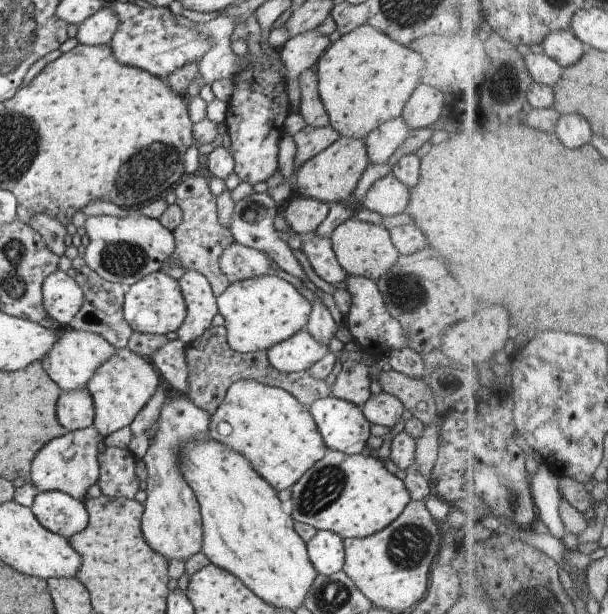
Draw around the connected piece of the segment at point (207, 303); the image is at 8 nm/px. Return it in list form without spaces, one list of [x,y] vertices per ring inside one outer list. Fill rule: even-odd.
[[[189,270],[178,279],[186,305],[185,320],[175,333],[186,346],[200,338],[219,313],[215,294],[209,280],[198,271]]]

